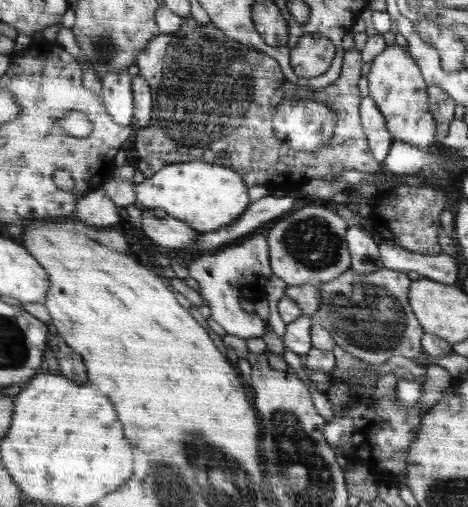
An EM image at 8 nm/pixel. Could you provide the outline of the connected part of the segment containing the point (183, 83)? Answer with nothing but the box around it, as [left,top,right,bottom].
[135,16,384,188]

